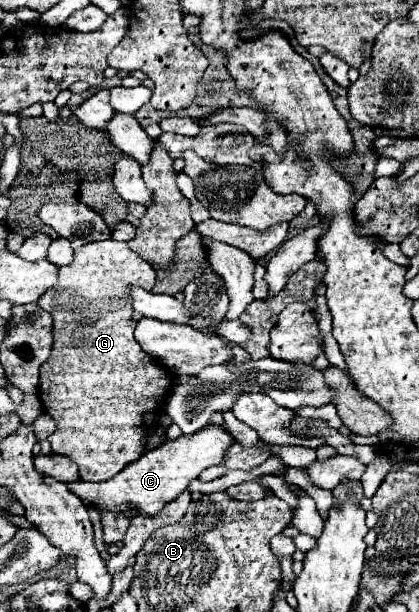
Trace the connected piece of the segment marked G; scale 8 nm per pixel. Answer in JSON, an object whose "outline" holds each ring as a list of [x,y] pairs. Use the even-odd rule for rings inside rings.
{"outline":[[[113,238],[103,242],[91,242],[75,250],[75,260],[69,266],[59,268],[59,286],[39,298],[39,306],[53,316],[53,350],[49,360],[41,366],[39,398],[43,410],[53,416],[57,430],[47,438],[55,454],[69,456],[79,466],[79,476],[85,482],[101,482],[119,474],[127,464],[143,456],[147,430],[139,430],[153,422],[151,414],[159,412],[175,384],[171,370],[155,362],[135,340],[133,332],[137,322],[131,318],[133,302],[131,290],[153,290],[155,270],[139,254],[135,254],[127,242]]]}

